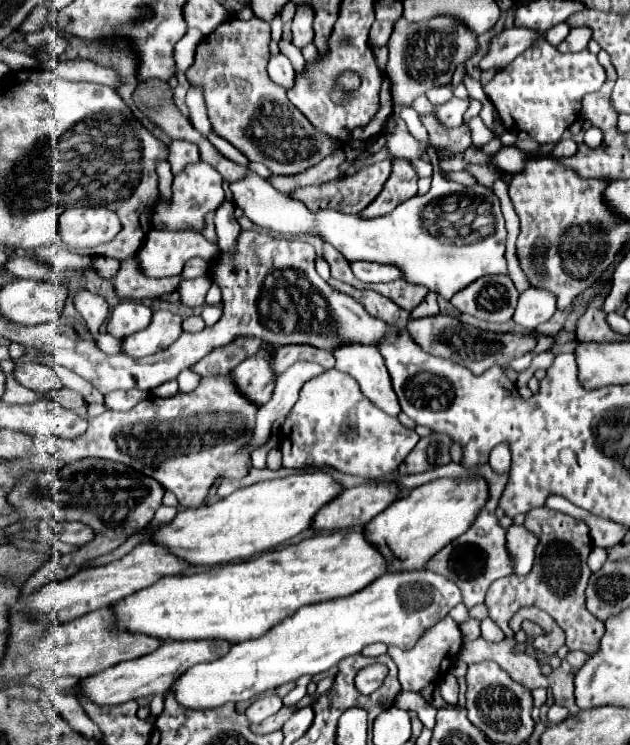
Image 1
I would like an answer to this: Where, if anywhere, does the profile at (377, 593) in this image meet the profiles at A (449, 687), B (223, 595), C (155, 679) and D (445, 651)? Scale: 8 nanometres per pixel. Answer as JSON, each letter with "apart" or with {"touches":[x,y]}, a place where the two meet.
{"A":"apart","B":{"touches":[312,604]},"C":{"touches":[200,663]},"D":{"touches":[419,638]}}

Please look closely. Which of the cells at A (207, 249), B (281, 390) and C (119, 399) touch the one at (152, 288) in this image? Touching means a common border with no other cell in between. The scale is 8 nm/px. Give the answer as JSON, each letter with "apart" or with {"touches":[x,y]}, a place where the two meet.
{"A":{"touches":[148,275]},"B":"apart","C":"apart"}

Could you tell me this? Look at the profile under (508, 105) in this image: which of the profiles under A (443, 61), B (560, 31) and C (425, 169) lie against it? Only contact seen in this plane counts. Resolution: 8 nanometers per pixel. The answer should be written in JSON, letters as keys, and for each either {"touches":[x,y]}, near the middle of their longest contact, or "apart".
{"A":"apart","B":{"touches":[549,42]},"C":"apart"}

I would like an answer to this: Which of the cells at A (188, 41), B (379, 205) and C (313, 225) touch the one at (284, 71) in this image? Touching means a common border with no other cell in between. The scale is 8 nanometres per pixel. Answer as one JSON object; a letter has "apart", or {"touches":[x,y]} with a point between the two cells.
{"A":"apart","B":"apart","C":"apart"}

